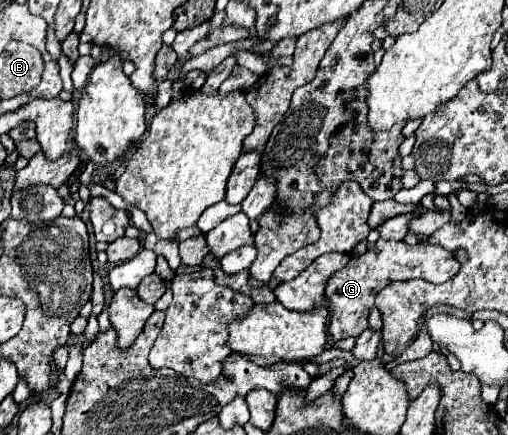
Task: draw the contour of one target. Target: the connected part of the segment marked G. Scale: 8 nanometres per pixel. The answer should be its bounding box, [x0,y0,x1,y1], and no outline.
[327,240,459,340]

